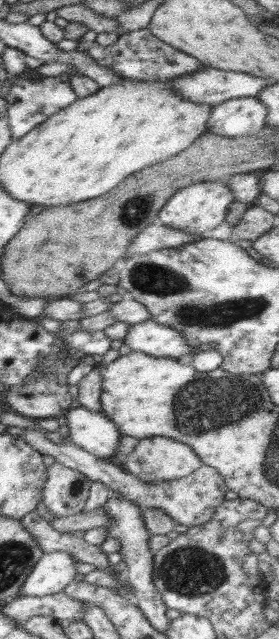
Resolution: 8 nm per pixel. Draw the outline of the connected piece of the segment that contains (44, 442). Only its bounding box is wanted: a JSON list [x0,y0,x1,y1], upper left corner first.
[23,429,227,527]

